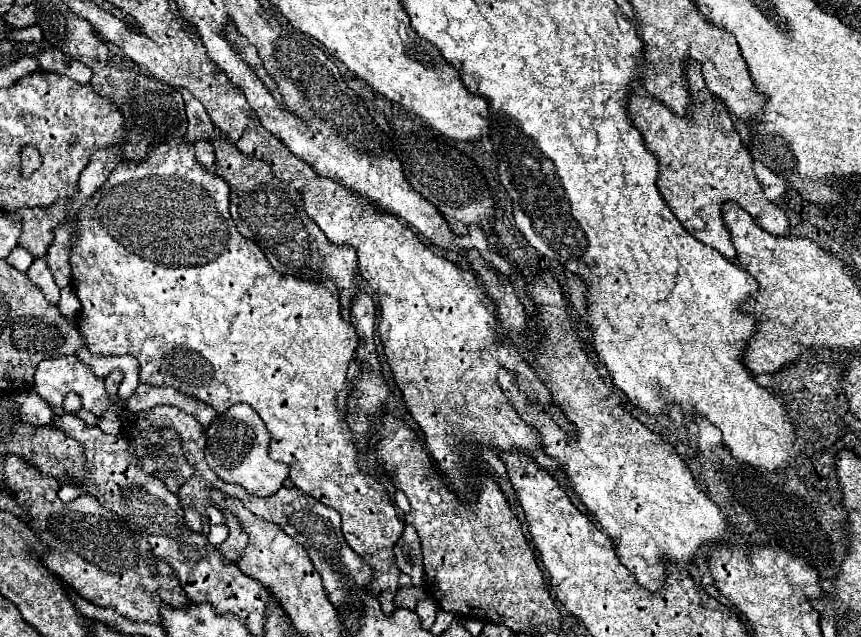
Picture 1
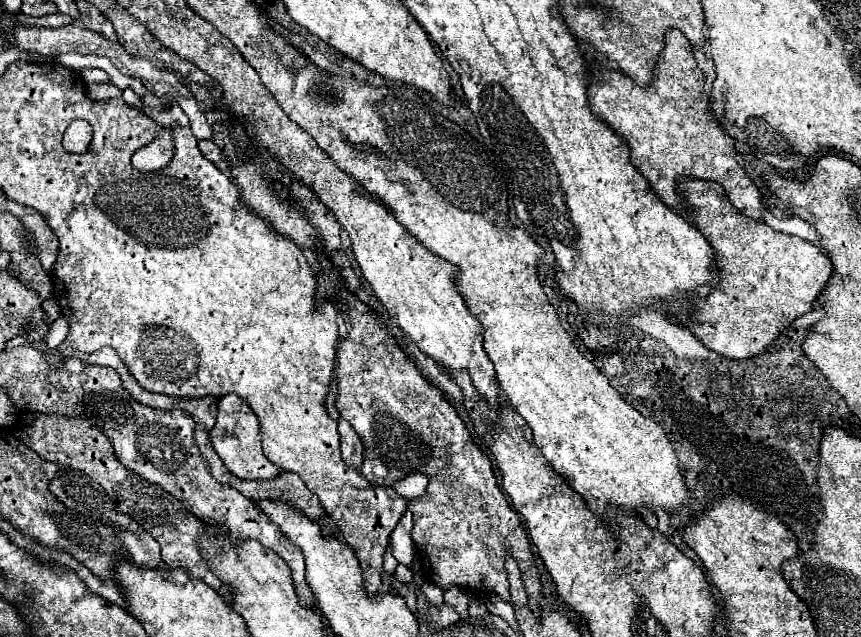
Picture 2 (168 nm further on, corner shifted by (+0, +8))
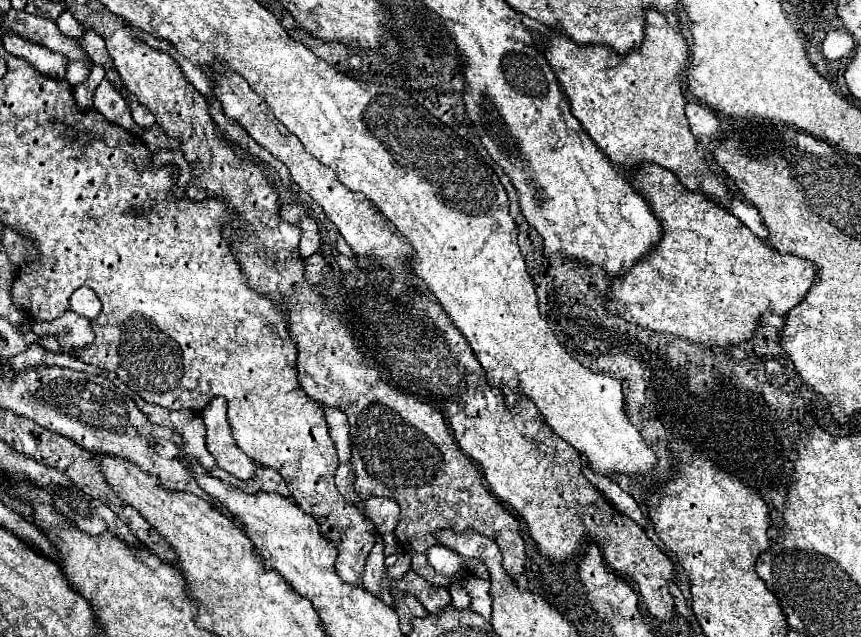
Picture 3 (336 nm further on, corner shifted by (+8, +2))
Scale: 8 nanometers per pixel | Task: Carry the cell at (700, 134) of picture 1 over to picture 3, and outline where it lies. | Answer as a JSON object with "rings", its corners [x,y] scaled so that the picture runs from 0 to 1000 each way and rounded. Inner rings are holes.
{"rings":[[[750,16],[749,60],[744,72],[733,78],[726,91],[721,91],[705,72],[670,72],[652,47],[642,47],[635,60],[638,60],[635,94],[645,110],[645,119],[663,160],[666,182],[672,185],[677,201],[693,223],[693,229],[703,235],[703,242],[714,261],[721,261],[726,267],[738,267],[747,254],[761,254],[779,267],[796,295],[819,305],[823,314],[828,314],[835,323],[842,327],[847,323],[844,317],[849,317],[849,295],[837,286],[835,270],[830,273],[823,242],[816,239],[814,226],[803,210],[796,182],[796,151],[789,122],[796,126],[796,113],[798,113],[798,97],[800,97],[798,66],[786,47],[777,41],[771,24],[762,16]]]}

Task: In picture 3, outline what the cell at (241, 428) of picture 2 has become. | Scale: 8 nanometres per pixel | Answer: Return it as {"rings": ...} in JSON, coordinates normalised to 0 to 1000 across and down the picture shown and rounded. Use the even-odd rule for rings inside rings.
{"rings":[[[259,622],[247,625],[236,641],[236,662],[240,669],[240,706],[250,719],[252,732],[278,754],[292,754],[298,728],[273,697],[268,666],[264,659],[264,628]]]}

